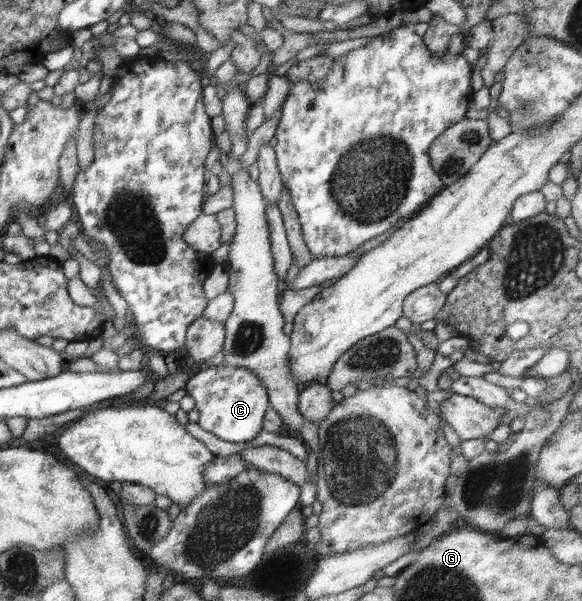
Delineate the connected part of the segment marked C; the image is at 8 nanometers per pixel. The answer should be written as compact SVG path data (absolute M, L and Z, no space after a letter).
M220 365L219 367L210 366L198 371L187 382L185 389L187 394L196 401L196 407L200 413L198 426L202 429L211 432L218 438L226 442L232 443L247 443L259 437L264 423L264 416L269 407L268 391L262 380L254 375L252 371L242 369L242 367L232 367L230 365Z

